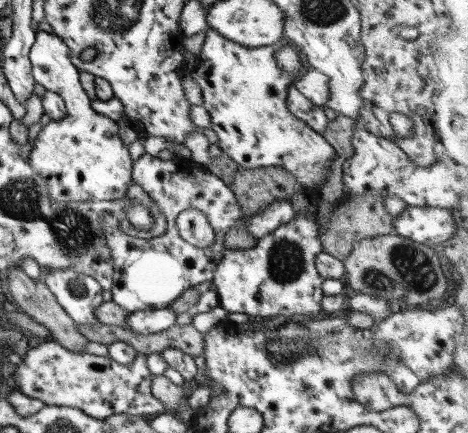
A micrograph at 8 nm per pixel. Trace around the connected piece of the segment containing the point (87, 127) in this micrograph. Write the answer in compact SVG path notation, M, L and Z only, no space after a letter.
M37 30L34 43L28 50L30 73L36 84L58 94L65 105L65 117L43 126L33 140L29 166L45 179L48 197L53 202L70 204L80 200L127 200L131 184L132 161L128 146L121 142L115 121L93 112L91 100L79 85L79 71L71 64L68 48L59 38Z

